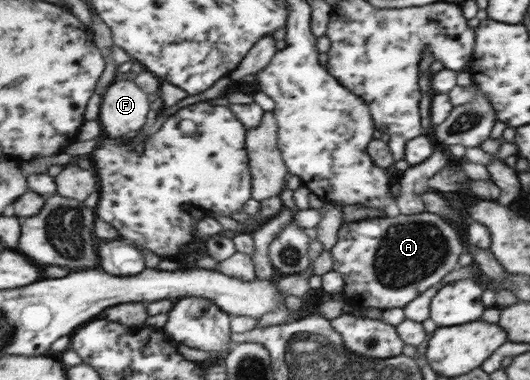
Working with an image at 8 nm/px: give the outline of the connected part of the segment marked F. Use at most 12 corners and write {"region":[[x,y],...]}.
{"region":[[119,76],[103,95],[104,136],[140,132],[152,110],[132,76]]}

